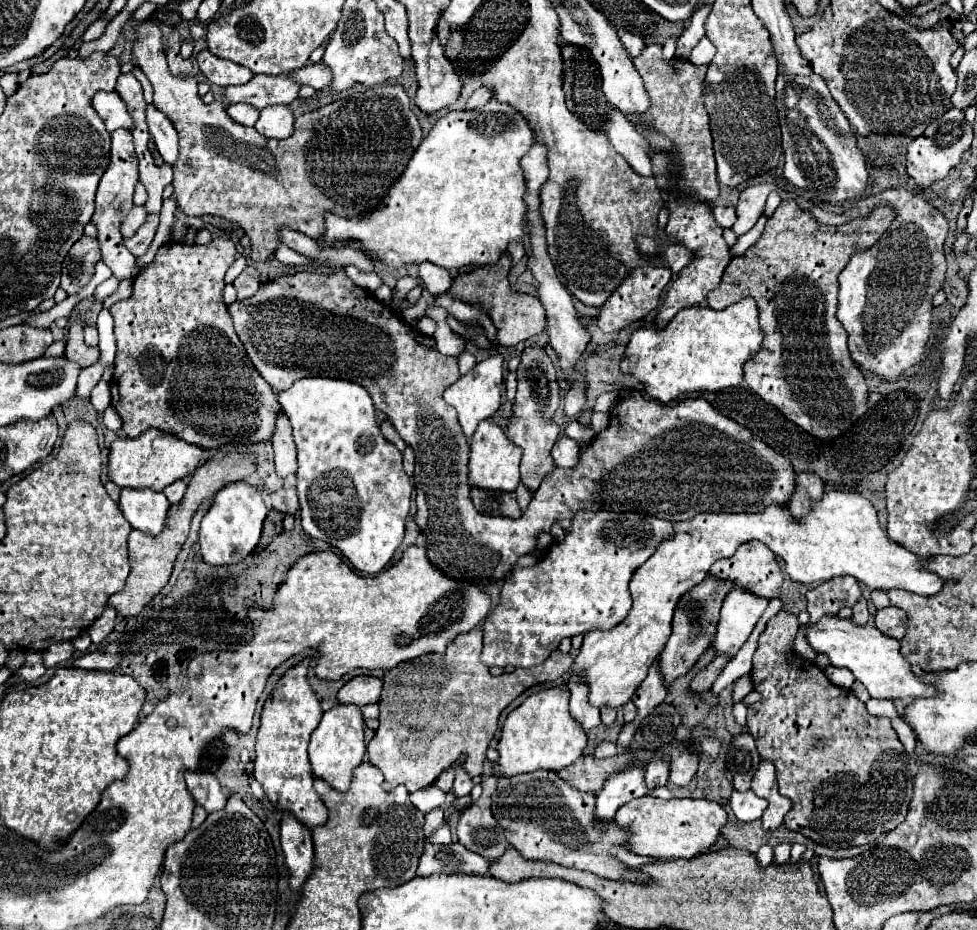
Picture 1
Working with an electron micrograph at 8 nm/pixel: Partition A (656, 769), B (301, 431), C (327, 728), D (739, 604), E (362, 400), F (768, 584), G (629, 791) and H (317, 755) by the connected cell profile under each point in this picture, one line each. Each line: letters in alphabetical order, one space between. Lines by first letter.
A
B E
C H
D
F
G

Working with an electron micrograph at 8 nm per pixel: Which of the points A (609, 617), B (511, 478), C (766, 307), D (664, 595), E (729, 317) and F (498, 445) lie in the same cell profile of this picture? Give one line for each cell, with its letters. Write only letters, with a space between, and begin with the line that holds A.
A
B F
C
D
E

